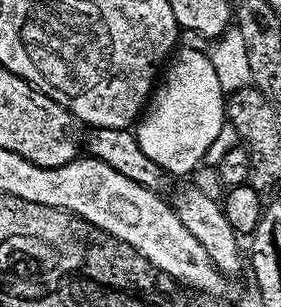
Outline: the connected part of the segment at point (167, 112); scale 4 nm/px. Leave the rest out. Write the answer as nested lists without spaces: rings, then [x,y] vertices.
[[[180,50],[164,67],[135,126],[138,144],[144,155],[169,176],[192,175],[204,163],[201,161],[212,148],[213,141],[220,136],[221,129],[227,126],[227,94],[219,84],[219,76],[215,76],[215,66],[211,64],[209,54],[201,50]]]

